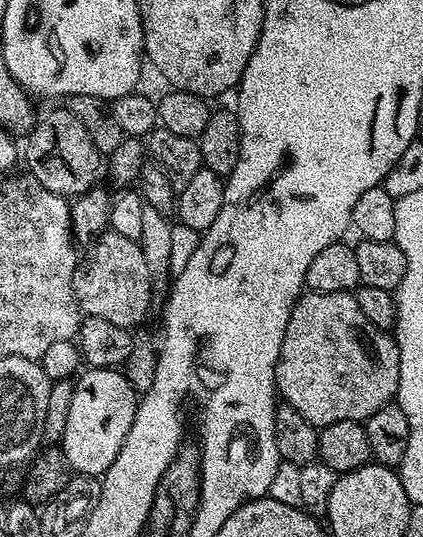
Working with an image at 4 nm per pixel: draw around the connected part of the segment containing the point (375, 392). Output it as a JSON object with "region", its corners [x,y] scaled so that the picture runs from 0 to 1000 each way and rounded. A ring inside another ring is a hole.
{"region":[[[721,544],[700,562],[695,579],[686,587],[686,601],[676,601],[676,624],[667,631],[667,654],[657,661],[652,678],[652,730],[667,741],[669,752],[695,758],[714,780],[723,780],[735,791],[764,795],[780,788],[809,788],[811,784],[863,786],[884,765],[929,752],[941,728],[941,676],[946,674],[946,650],[936,644],[934,626],[924,618],[884,609],[865,587],[856,587],[856,572],[846,572],[839,551],[820,546],[742,546]]]}

